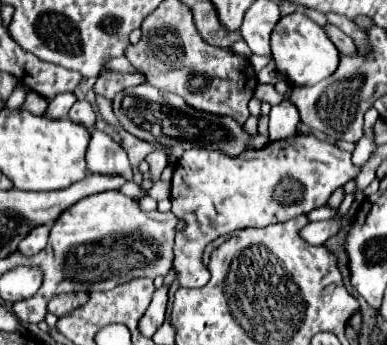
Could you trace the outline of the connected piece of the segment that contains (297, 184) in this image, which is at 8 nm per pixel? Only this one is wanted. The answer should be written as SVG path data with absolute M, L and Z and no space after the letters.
M295 134L285 140L269 142L237 158L225 156L223 152L205 152L201 148L185 152L175 164L171 188L171 210L185 222L173 246L173 268L179 286L201 288L209 282L209 270L203 264L203 248L215 238L231 234L233 230L249 226L263 228L311 212L327 204L329 196L357 174L359 168L351 164L351 152L323 142L313 134Z

